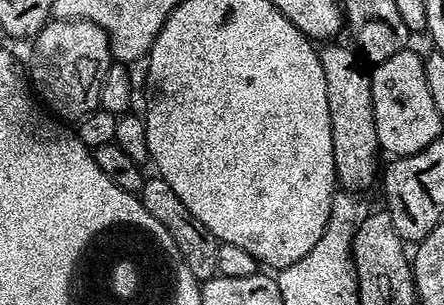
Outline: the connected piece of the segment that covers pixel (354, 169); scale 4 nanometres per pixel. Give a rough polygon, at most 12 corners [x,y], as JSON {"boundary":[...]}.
{"boundary":[[338,41],[317,48],[334,173],[375,186],[380,148],[370,76]]}

